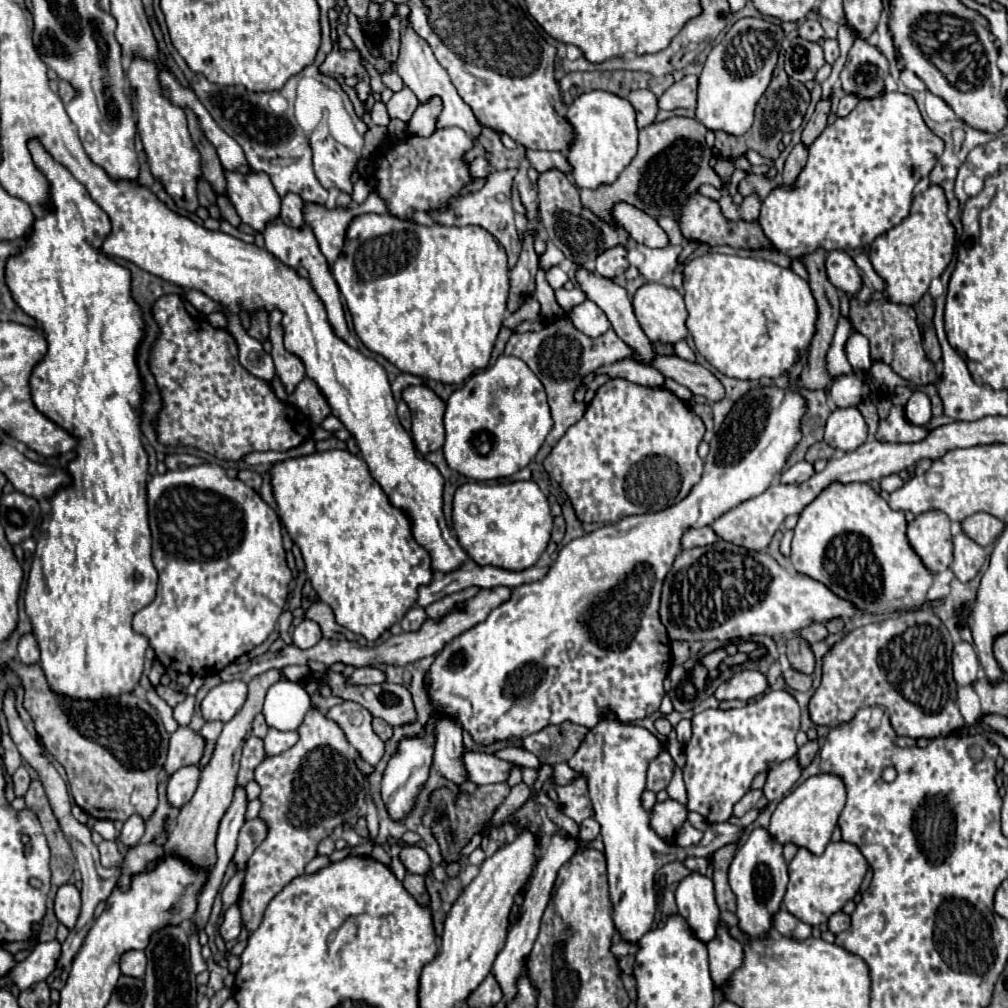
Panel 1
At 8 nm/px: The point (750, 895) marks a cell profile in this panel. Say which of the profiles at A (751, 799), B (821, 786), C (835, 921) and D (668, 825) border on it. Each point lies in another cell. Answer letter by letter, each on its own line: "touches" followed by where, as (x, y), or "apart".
A: apart
B: touches (774, 837)
C: apart
D: apart

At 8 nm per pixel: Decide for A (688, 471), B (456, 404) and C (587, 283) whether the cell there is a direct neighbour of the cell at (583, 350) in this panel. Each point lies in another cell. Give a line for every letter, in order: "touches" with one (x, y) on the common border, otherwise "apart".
A: touches (564, 433)
B: touches (544, 391)
C: touches (624, 341)

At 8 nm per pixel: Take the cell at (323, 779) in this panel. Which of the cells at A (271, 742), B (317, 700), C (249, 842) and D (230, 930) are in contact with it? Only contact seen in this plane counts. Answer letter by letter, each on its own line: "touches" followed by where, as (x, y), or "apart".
A: touches (286, 749)
B: touches (319, 709)
C: touches (262, 840)
D: touches (240, 913)

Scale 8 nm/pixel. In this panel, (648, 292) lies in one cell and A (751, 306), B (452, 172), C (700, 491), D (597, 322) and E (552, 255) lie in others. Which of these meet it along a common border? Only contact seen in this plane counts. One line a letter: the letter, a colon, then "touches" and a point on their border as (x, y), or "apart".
A: touches (686, 313)
B: apart
C: apart
D: apart
E: apart

